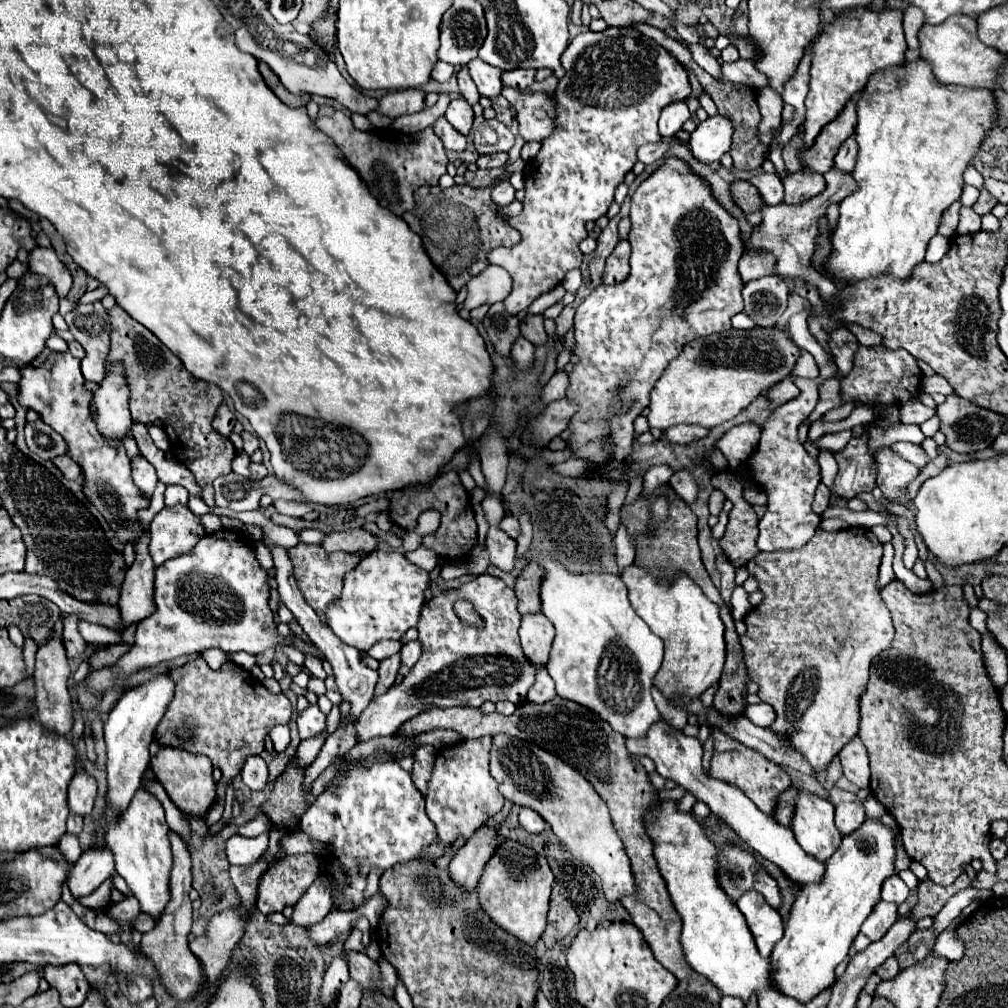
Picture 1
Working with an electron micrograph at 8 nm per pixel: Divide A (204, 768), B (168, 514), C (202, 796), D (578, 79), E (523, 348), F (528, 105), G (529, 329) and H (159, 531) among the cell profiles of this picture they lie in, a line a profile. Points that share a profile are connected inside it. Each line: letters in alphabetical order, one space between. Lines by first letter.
A C
B H
D
E
F
G

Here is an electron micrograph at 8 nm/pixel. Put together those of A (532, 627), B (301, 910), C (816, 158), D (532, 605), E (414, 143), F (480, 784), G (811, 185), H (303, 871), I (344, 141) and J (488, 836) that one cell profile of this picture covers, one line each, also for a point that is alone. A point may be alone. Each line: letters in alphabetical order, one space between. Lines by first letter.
A
B
C
D
E I
F
G
H
J

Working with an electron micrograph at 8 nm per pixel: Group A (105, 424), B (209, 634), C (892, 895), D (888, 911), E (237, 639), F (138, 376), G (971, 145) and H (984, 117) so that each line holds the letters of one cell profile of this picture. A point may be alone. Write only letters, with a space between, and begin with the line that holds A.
A
B E
C
D
F
G H

